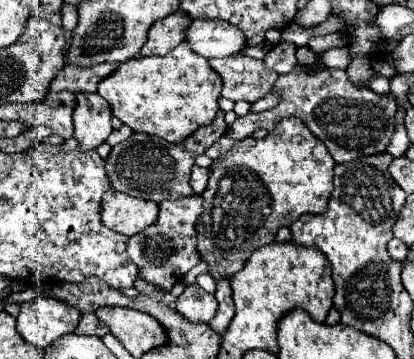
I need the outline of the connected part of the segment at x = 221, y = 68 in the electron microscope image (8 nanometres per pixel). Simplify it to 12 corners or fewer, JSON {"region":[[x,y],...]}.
{"region":[[213,58],[223,96],[257,102],[279,74],[263,60]]}

